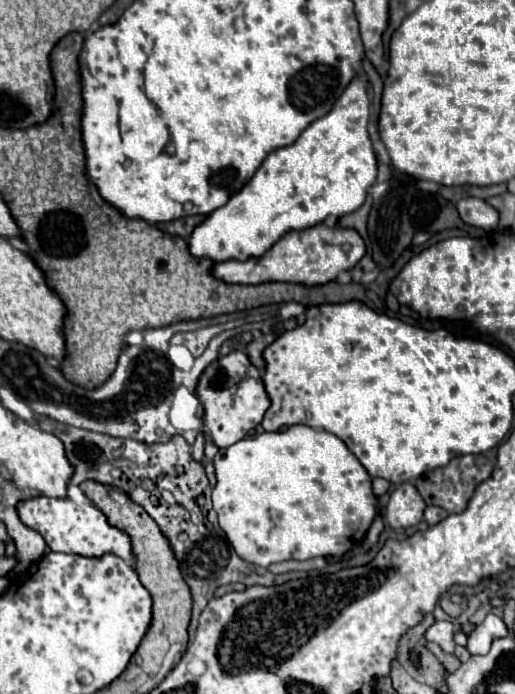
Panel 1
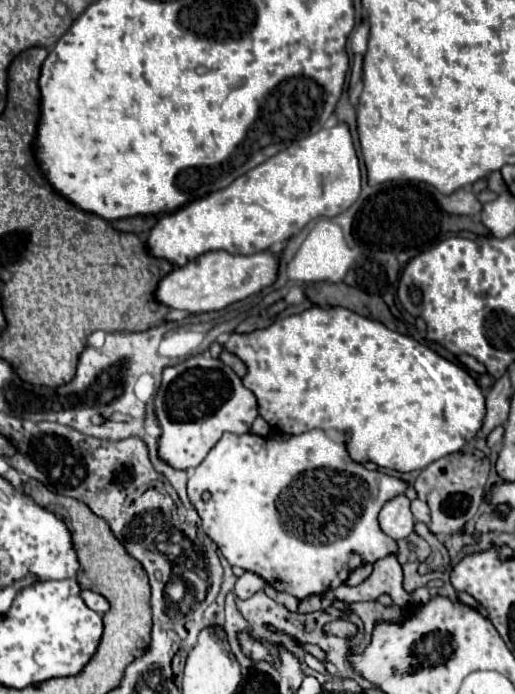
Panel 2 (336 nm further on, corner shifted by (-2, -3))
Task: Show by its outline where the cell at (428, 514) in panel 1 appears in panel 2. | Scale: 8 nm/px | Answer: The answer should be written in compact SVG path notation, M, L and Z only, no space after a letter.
M412 500L412 514L418 522L424 522L424 524L430 524L430 508L426 502L422 500Z

